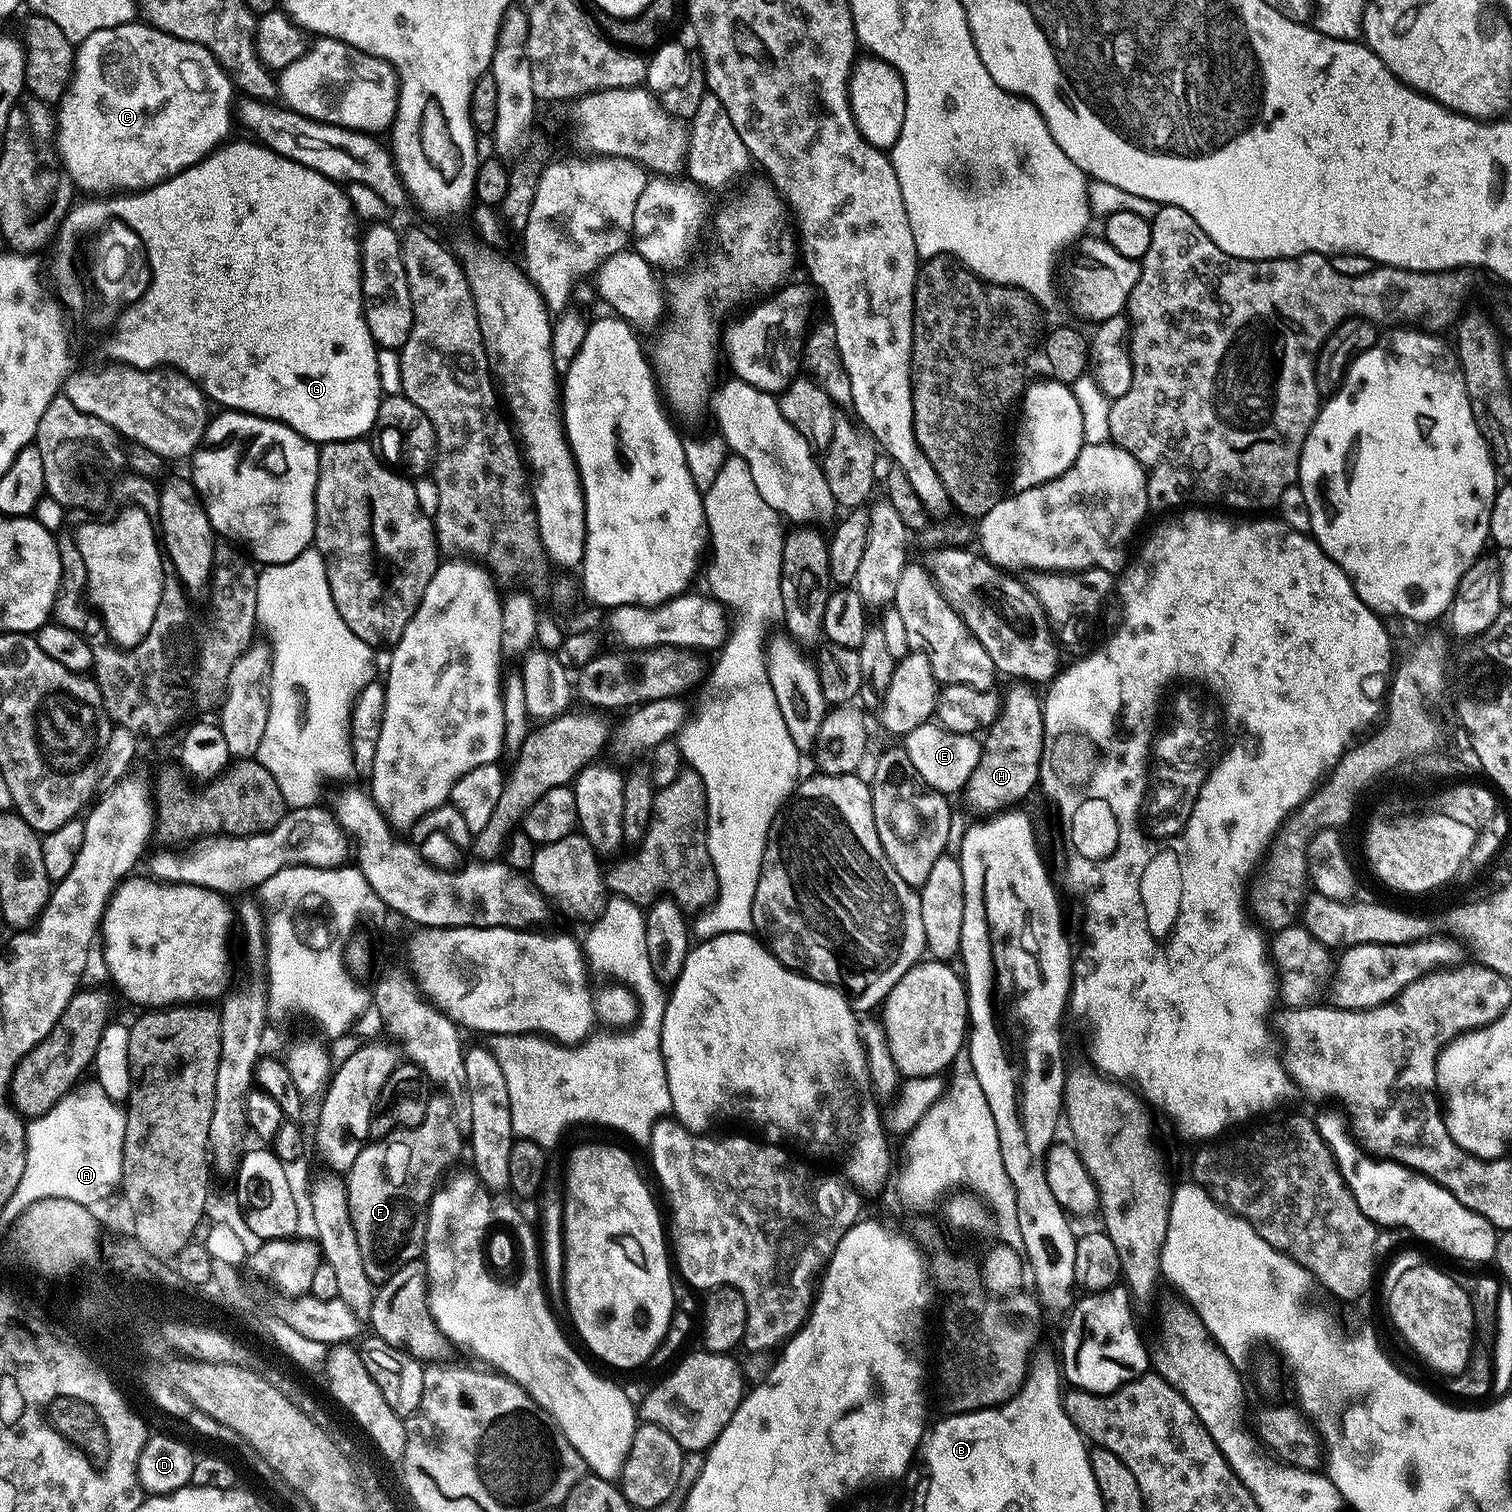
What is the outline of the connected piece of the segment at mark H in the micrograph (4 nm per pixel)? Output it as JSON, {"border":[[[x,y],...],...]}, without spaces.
{"border":[[[1016,682],[1008,693],[1003,693],[1000,713],[996,721],[986,730],[988,737],[983,737],[978,766],[974,774],[970,774],[966,795],[976,808],[981,808],[984,814],[999,814],[1011,809],[1019,800],[1024,800],[1037,787],[1040,779],[1040,755],[1044,745],[1044,706],[1037,689],[1028,682]]]}

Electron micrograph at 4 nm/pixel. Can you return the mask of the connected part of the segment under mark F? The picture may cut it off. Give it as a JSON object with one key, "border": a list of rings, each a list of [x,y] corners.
{"border":[[[437,1095],[427,1097],[428,1105],[422,1122],[405,1135],[408,1136],[405,1140],[389,1139],[387,1141],[389,1144],[385,1146],[381,1156],[376,1142],[365,1144],[358,1154],[358,1158],[354,1158],[354,1162],[347,1170],[350,1222],[354,1226],[358,1246],[364,1255],[364,1263],[368,1266],[368,1277],[374,1282],[385,1279],[384,1268],[395,1270],[401,1264],[411,1264],[421,1259],[424,1250],[424,1231],[428,1220],[428,1201],[431,1200],[433,1192],[437,1189],[438,1181],[441,1179],[440,1174],[459,1158],[463,1148],[465,1151],[466,1136],[458,1126],[454,1106],[448,1095]]]}

